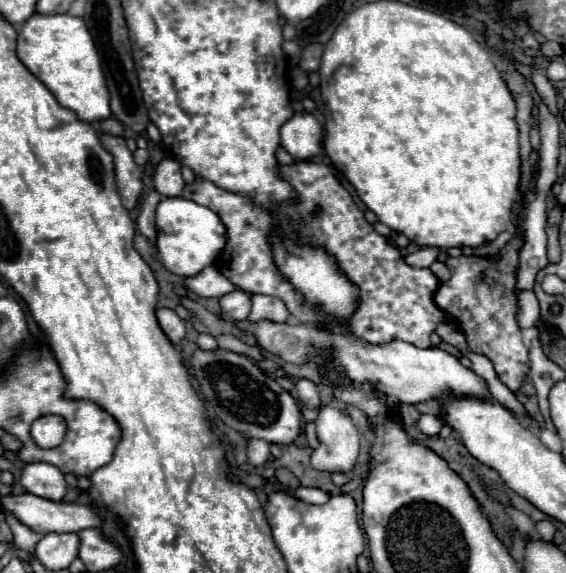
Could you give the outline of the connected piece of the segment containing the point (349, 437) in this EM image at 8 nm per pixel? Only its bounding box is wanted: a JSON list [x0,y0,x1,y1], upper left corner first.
[311,405,359,471]

